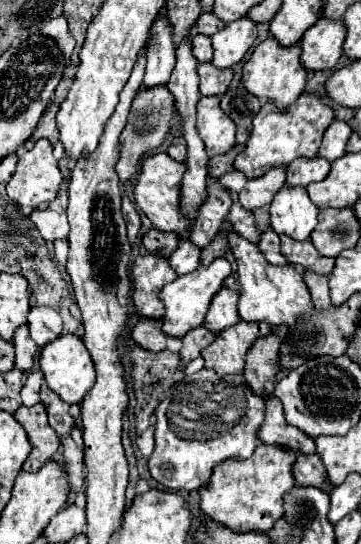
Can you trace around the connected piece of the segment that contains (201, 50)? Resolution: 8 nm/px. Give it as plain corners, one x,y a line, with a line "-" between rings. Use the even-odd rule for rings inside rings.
197,33
197,35
193,37
193,53
195,53
195,57
199,59
199,63
211,61
211,57
213,57
213,47
211,47
211,37
205,37
205,35

